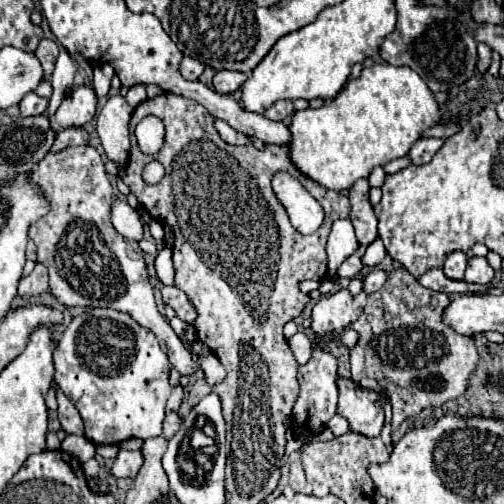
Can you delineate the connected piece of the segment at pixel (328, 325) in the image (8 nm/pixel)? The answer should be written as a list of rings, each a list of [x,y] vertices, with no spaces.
[[[338,290],[326,298],[320,298],[312,310],[312,328],[322,338],[324,334],[342,332],[350,322],[360,316],[362,308],[354,308],[354,296],[350,290]]]

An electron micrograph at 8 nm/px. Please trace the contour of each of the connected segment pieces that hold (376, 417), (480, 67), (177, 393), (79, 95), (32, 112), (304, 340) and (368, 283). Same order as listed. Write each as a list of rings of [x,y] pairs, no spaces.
[[[338,378],[338,414],[342,414],[350,430],[368,438],[374,438],[380,434],[384,426],[384,410],[378,408],[382,396],[374,390],[364,390],[360,384],[356,384],[350,378]]]
[[[482,42],[478,43],[477,56],[478,61],[476,66],[476,73],[484,74],[487,72],[487,68],[491,64],[491,48]]]
[[[182,386],[172,390],[172,394],[168,398],[168,404],[166,404],[166,412],[178,412],[180,404],[182,404]]]
[[[82,84],[64,98],[56,114],[50,118],[52,128],[58,132],[62,128],[78,128],[94,118],[96,112],[96,94],[92,86]]]
[[[28,92],[24,96],[24,100],[20,100],[18,108],[20,108],[20,116],[38,116],[44,114],[48,106],[48,98],[40,98],[36,92]]]
[[[296,332],[296,334],[288,340],[288,344],[290,344],[290,350],[292,350],[292,354],[294,354],[294,358],[296,358],[298,364],[306,364],[306,362],[310,360],[312,348],[310,348],[310,338],[308,338],[306,334]]]
[[[374,268],[366,278],[364,278],[364,292],[376,292],[384,286],[386,282],[386,272]]]

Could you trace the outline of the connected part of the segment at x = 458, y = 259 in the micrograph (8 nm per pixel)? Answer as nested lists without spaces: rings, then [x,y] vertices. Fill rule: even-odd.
[[[452,252],[446,262],[444,262],[444,274],[452,280],[462,280],[464,278],[464,270],[466,270],[466,264],[468,264],[468,258],[464,252]]]

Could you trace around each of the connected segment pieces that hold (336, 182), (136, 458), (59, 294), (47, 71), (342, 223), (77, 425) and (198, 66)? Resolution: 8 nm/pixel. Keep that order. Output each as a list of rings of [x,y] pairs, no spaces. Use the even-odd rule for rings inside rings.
[[[388,62],[364,68],[358,78],[346,82],[346,86],[324,106],[296,110],[290,122],[292,142],[288,144],[288,156],[292,164],[310,180],[326,190],[352,188],[358,178],[368,178],[376,166],[384,166],[390,160],[408,154],[412,144],[422,136],[424,130],[438,122],[438,102],[428,90],[424,80],[408,66],[392,66]]]
[[[120,450],[112,466],[112,474],[116,478],[134,478],[142,464],[144,464],[142,450]]]
[[[70,146],[56,154],[48,154],[40,164],[38,170],[32,172],[32,182],[36,182],[48,196],[52,208],[46,216],[42,216],[32,228],[30,238],[36,242],[38,248],[38,262],[48,266],[50,272],[50,290],[64,306],[90,306],[90,308],[112,308],[130,314],[140,326],[152,330],[160,342],[160,348],[168,354],[172,366],[182,376],[192,376],[196,372],[194,356],[188,348],[184,348],[182,340],[170,328],[168,320],[156,310],[154,292],[148,282],[146,264],[142,252],[134,250],[124,236],[116,232],[110,222],[112,210],[112,186],[104,172],[104,162],[100,154],[92,146]]]
[[[40,40],[38,48],[34,50],[34,56],[40,60],[42,68],[44,68],[44,80],[48,80],[52,76],[52,70],[54,70],[54,64],[56,64],[56,58],[58,58],[58,44],[54,40]]]
[[[336,220],[332,224],[332,230],[328,236],[328,246],[326,246],[326,252],[328,252],[328,274],[326,274],[326,278],[328,280],[336,278],[340,264],[348,256],[352,256],[356,250],[358,250],[358,240],[356,240],[354,228],[352,228],[352,222],[350,220]]]
[[[52,382],[52,386],[56,388],[56,400],[58,400],[58,420],[62,424],[62,430],[66,434],[84,434],[84,426],[80,420],[80,414],[76,410],[76,406],[60,392],[58,384]]]
[[[184,56],[182,62],[180,62],[180,74],[186,78],[186,80],[198,80],[198,76],[204,72],[204,64],[196,58],[190,58],[190,56]]]

